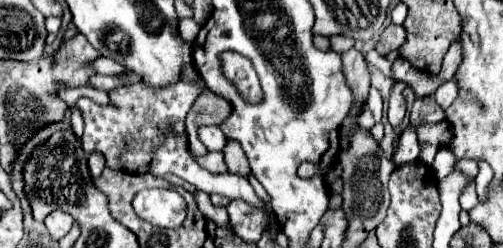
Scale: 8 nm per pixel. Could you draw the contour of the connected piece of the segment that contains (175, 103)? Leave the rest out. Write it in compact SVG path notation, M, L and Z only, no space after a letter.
M198 78L190 82L180 82L180 86L168 86L168 90L148 90L148 86L144 86L142 82L116 88L110 92L108 106L98 106L90 98L79 98L76 106L82 110L86 124L82 134L84 152L102 152L106 158L106 166L114 170L122 170L128 174L144 174L148 170L158 176L172 172L206 194L244 198L254 206L262 206L250 182L242 174L212 174L194 162L194 156L188 150L184 120L192 104L204 90L206 84L202 78Z

